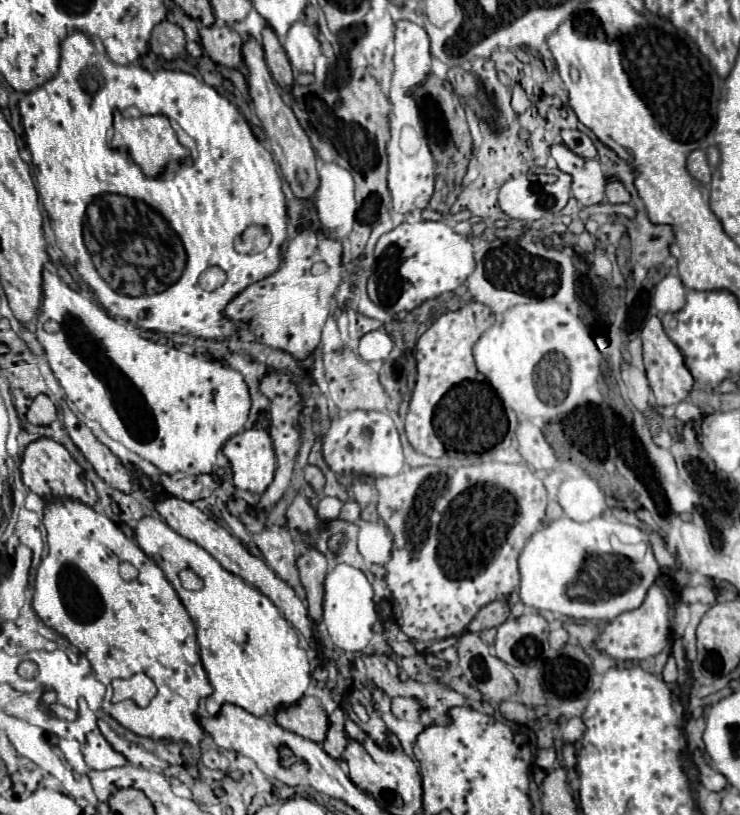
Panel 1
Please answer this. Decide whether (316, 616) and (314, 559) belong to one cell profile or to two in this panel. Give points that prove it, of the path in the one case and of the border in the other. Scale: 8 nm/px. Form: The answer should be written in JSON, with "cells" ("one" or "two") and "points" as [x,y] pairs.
{"cells":"one","points":[[313,588]]}

